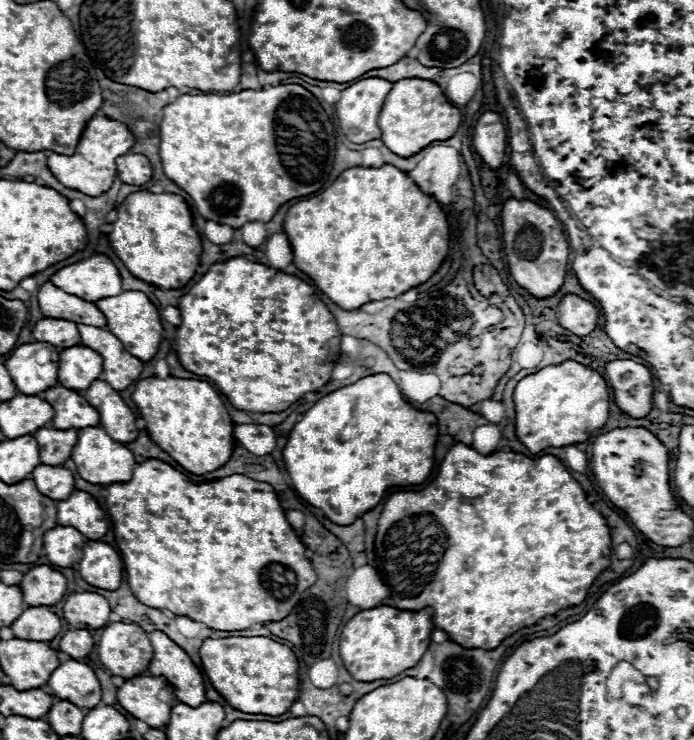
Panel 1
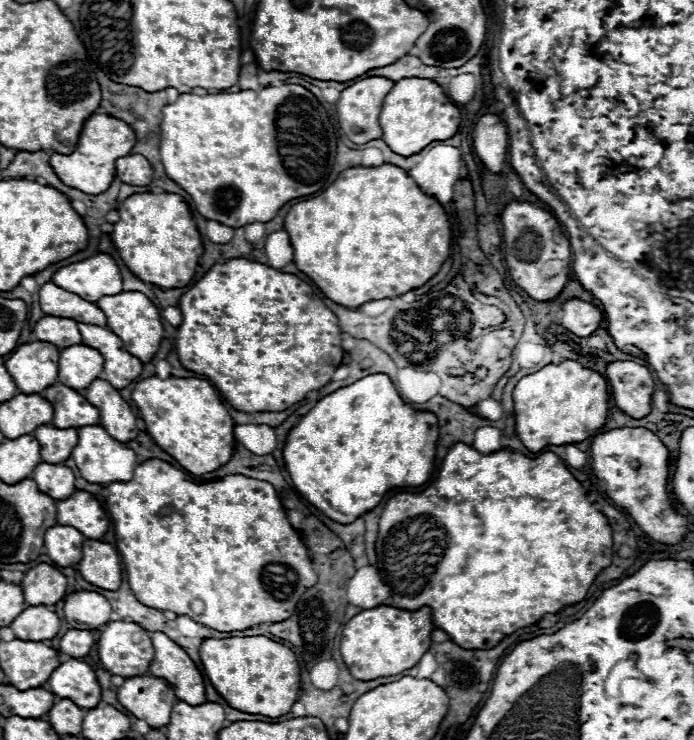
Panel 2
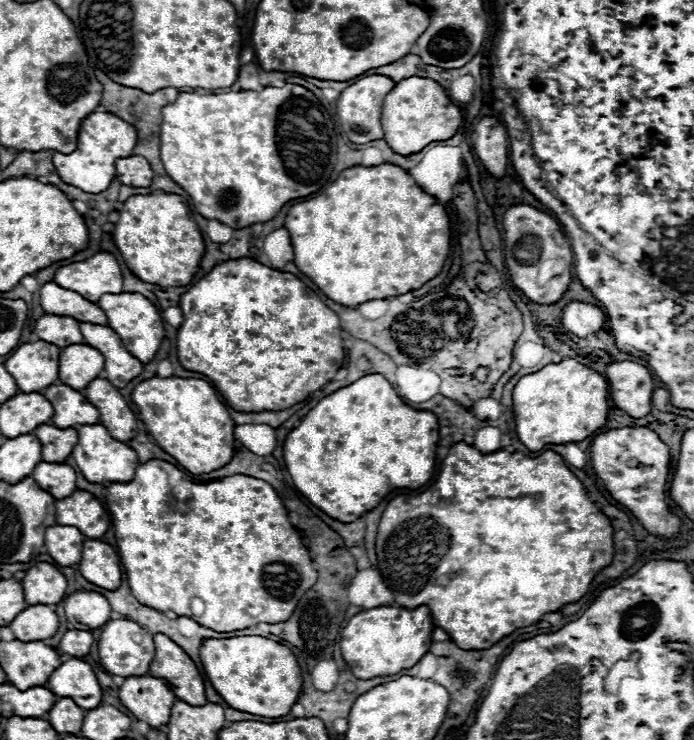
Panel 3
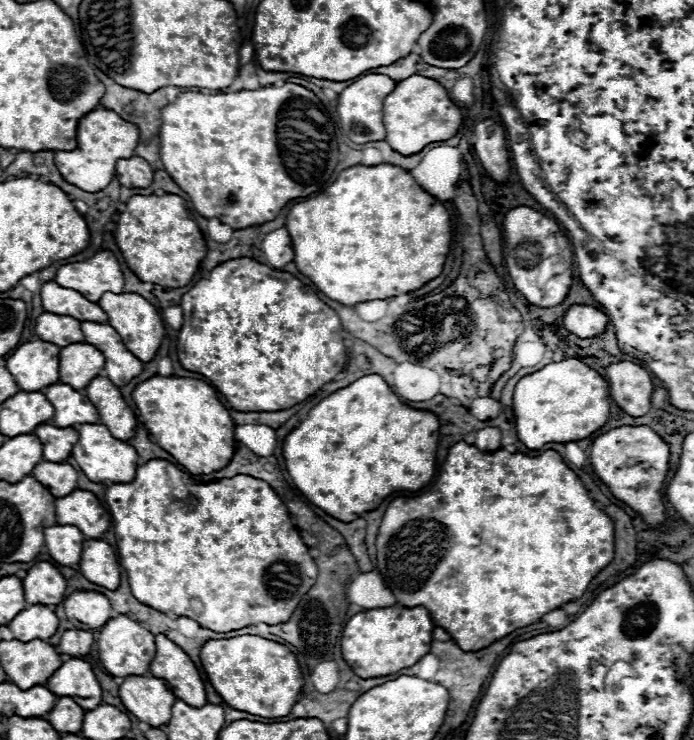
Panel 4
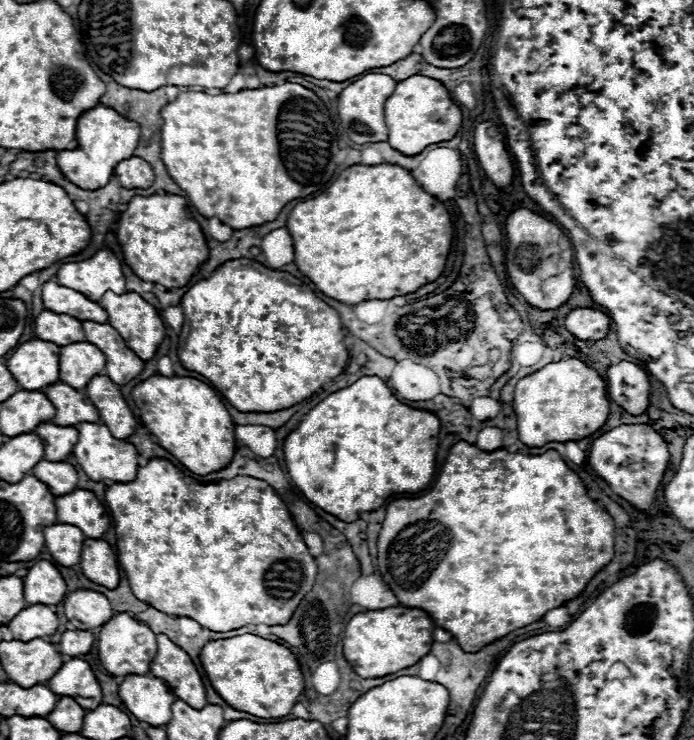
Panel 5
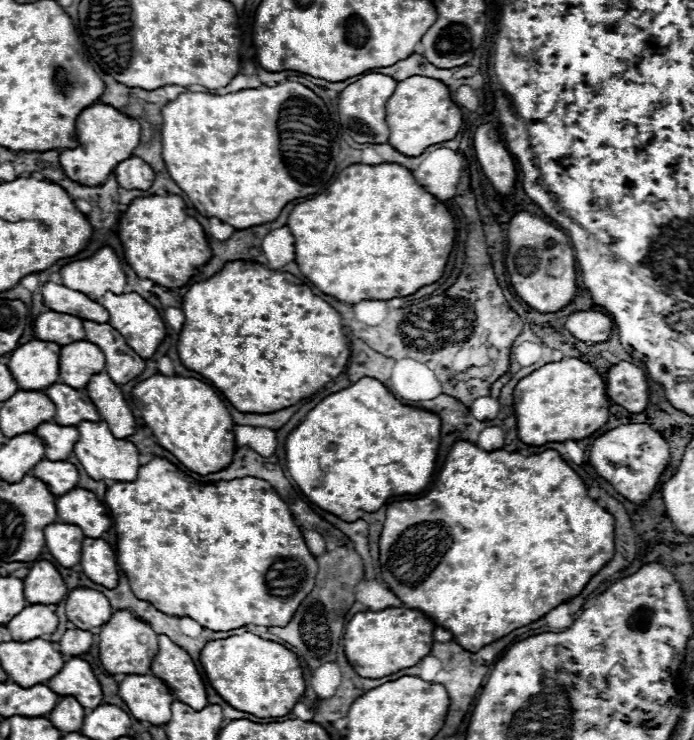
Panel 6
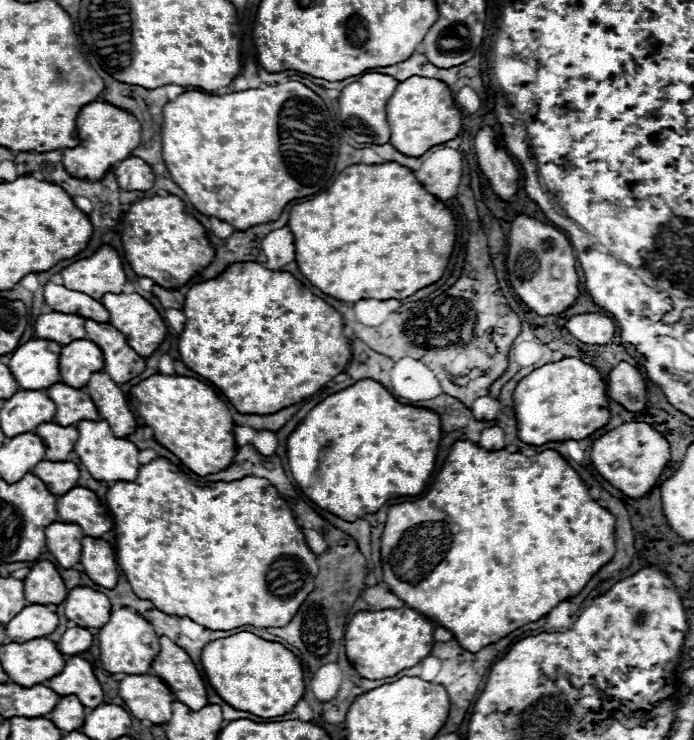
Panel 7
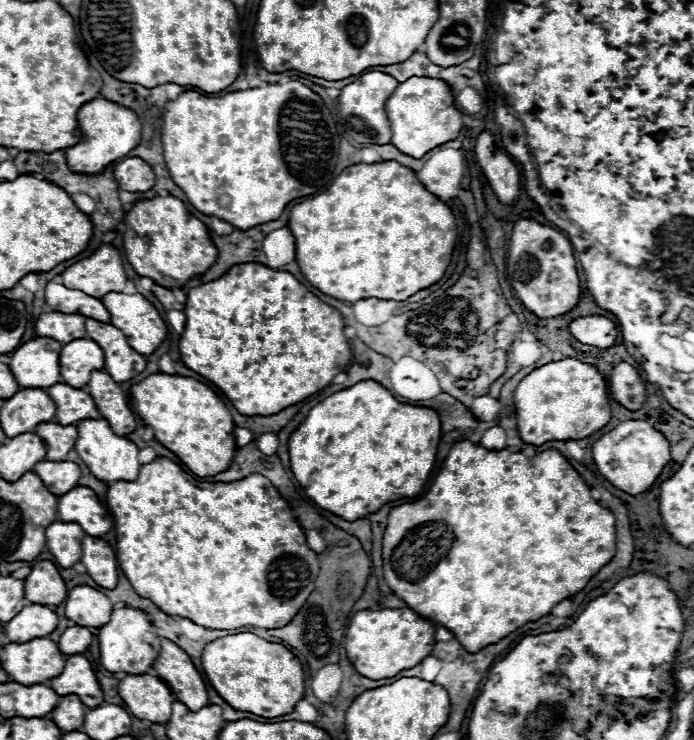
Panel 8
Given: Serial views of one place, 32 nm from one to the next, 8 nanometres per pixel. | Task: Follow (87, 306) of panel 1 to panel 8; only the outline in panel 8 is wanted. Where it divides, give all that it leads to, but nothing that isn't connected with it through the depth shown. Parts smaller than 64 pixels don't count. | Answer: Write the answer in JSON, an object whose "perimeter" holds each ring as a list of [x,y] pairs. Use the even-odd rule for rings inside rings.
{"perimeter":[[[48,282],[44,296],[50,310],[64,314],[84,314],[86,318],[94,318],[98,322],[110,322],[110,312],[104,308],[104,304],[98,298],[88,296],[86,292],[66,288],[64,284]]]}

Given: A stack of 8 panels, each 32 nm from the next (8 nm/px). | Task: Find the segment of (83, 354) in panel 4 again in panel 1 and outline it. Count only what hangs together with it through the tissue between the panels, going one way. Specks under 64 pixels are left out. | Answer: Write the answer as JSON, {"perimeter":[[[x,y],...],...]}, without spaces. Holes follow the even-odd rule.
{"perimeter":[[[82,344],[64,348],[58,360],[58,382],[72,390],[86,390],[102,374],[102,356]]]}

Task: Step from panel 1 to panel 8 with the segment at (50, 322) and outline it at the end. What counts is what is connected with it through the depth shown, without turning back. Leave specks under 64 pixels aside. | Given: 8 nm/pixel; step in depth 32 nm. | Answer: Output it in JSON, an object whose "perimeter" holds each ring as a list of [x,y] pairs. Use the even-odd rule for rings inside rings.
{"perimeter":[[[44,312],[36,320],[36,336],[48,336],[62,344],[68,344],[76,338],[88,336],[84,322],[86,322],[86,316],[82,316],[82,314]]]}

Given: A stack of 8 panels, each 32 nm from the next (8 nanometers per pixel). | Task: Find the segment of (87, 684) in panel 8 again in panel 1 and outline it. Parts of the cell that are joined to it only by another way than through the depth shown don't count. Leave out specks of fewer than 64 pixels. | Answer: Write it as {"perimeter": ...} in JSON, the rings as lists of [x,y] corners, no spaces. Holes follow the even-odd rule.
{"perimeter":[[[72,658],[52,672],[48,688],[60,700],[72,700],[78,708],[94,708],[100,704],[100,682],[94,670]]]}

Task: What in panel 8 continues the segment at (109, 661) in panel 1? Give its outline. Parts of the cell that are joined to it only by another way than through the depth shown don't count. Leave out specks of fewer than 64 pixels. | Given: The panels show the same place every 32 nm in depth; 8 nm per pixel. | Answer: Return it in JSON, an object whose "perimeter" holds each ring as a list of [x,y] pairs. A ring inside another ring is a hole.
{"perimeter":[[[132,606],[112,610],[110,622],[100,626],[98,630],[98,642],[100,642],[100,662],[108,672],[146,674],[160,652],[160,636],[152,622],[148,620],[148,614]]]}

